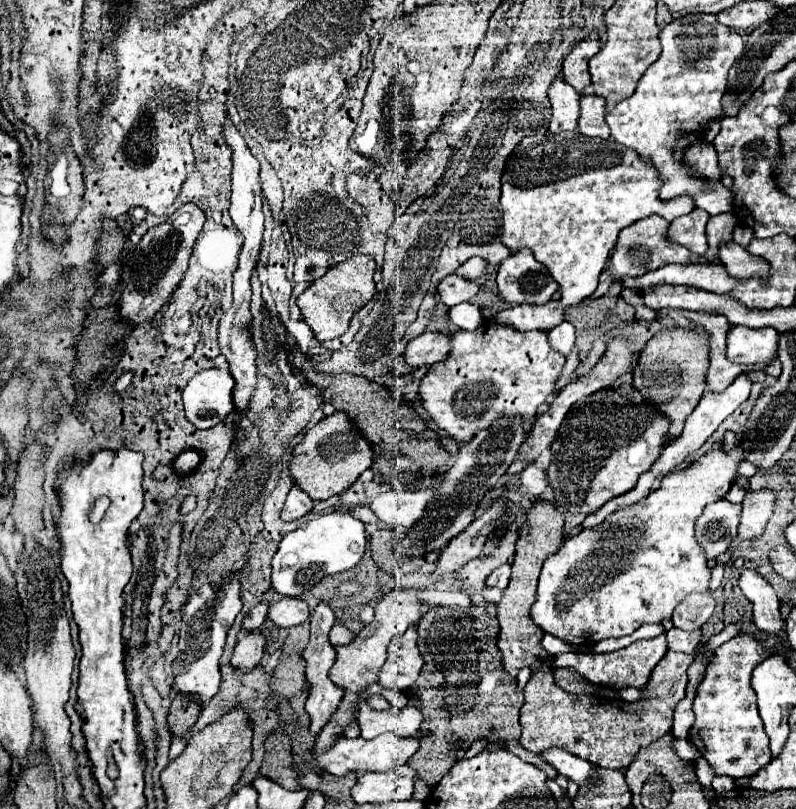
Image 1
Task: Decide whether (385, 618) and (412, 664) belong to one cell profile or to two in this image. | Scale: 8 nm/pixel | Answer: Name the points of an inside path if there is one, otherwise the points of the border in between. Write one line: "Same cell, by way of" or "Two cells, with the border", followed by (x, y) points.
Two cells, with the border (378, 674), (386, 661), (388, 644), (396, 636), (403, 634), (411, 625), (415, 625)

